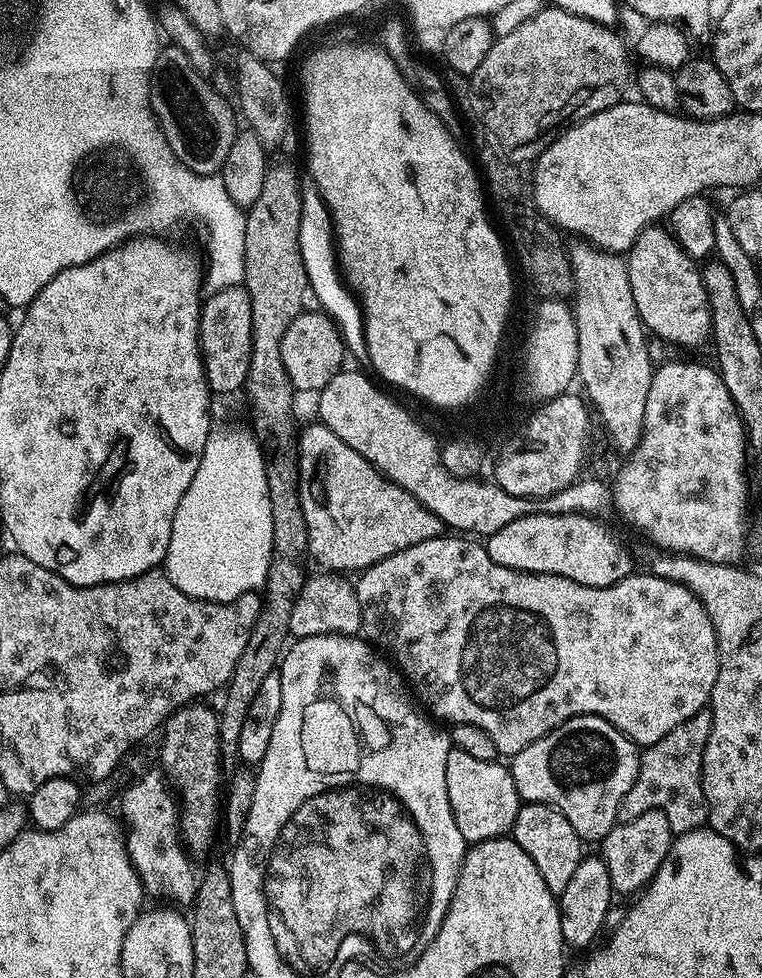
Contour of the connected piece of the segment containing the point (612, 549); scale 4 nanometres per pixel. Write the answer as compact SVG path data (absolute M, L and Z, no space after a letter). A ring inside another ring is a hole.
M530 514L487 537L486 547L498 566L518 572L554 574L570 578L570 582L578 582L582 586L614 586L634 572L627 550L612 537L604 522L594 516Z

